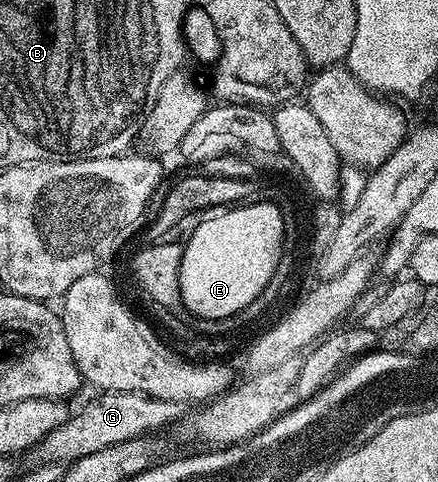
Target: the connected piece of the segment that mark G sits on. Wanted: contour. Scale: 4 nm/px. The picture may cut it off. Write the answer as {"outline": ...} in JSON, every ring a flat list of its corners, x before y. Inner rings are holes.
{"outline":[[99,391,95,398,84,409,70,414,61,427,49,431,37,446,39,461,44,465,63,465,81,459,85,455,93,455,97,451,105,451,105,447,113,447,117,443,125,443,129,439,146,437,154,434,154,429,161,429,173,421,178,422,184,416,185,407,181,403,173,403,165,399,153,399,149,395,130,393,129,391]]}

